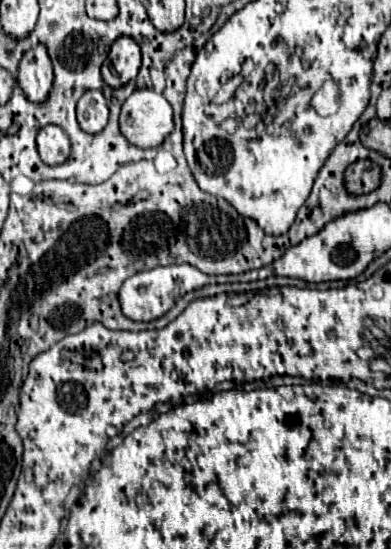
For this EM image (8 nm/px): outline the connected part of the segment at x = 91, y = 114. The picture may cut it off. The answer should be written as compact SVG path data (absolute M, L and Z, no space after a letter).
M101 90L85 92L77 102L77 122L85 132L101 132L107 124L107 102Z

